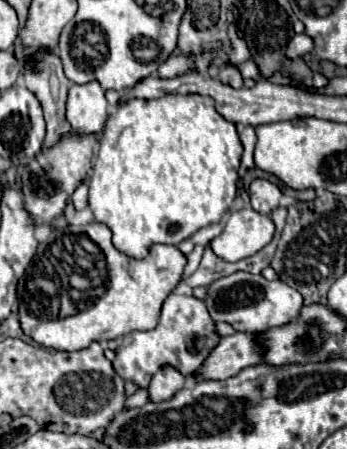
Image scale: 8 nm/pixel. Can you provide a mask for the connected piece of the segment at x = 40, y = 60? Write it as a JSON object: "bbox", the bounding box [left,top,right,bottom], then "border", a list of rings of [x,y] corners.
{"bbox":[23,52,71,148],"border":[[[43,52],[37,56],[35,68],[23,70],[23,82],[31,92],[35,92],[43,106],[47,120],[45,148],[53,148],[71,134],[71,126],[65,120],[65,100],[71,80],[63,74],[59,56],[53,52]]]}

